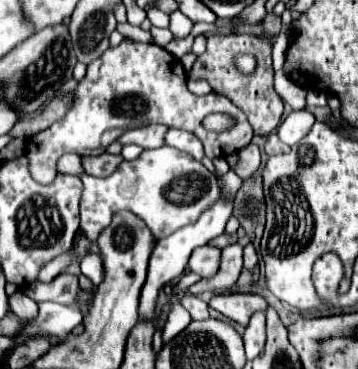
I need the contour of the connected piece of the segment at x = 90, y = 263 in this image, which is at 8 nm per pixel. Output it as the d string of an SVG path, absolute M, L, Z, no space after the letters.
M88 254L86 260L82 260L82 274L86 274L94 284L102 282L102 258L98 254Z

